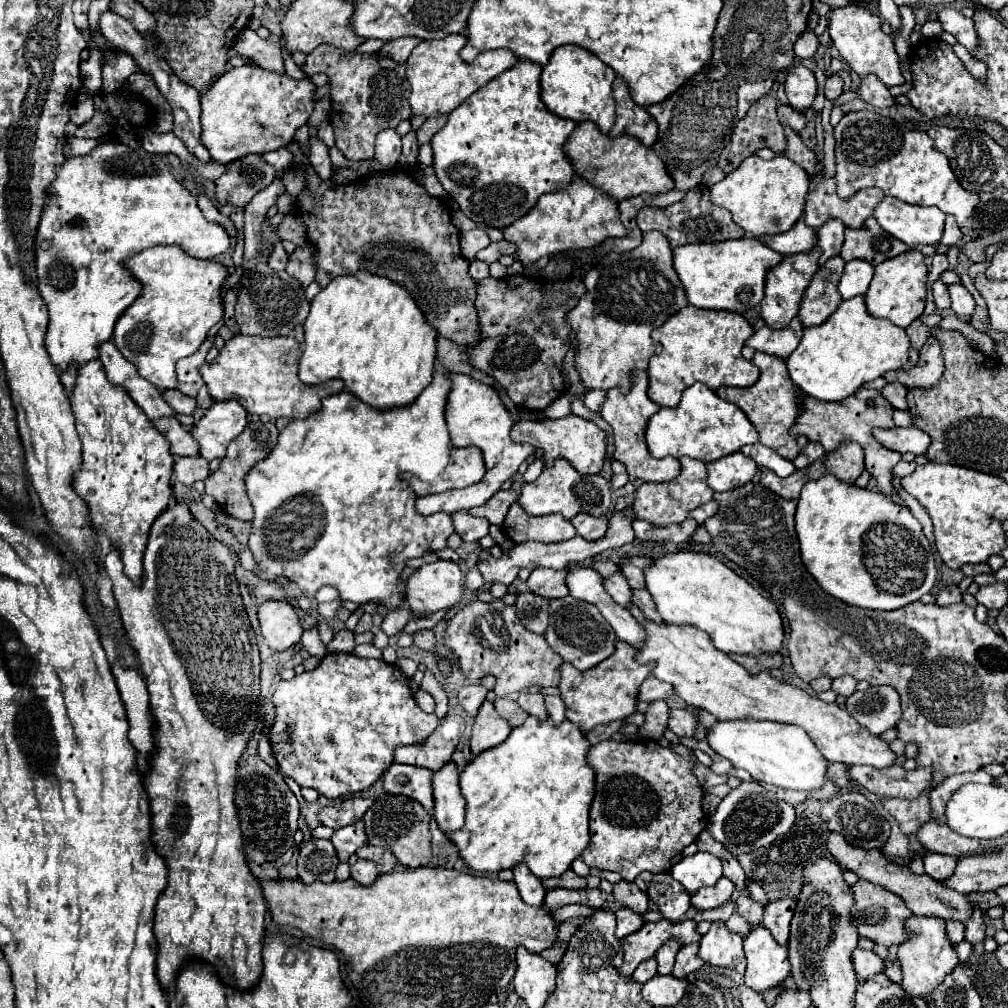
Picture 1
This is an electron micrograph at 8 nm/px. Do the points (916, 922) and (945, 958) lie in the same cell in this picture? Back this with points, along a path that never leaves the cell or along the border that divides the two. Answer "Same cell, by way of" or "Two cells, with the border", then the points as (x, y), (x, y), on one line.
Same cell, by way of (947, 946)

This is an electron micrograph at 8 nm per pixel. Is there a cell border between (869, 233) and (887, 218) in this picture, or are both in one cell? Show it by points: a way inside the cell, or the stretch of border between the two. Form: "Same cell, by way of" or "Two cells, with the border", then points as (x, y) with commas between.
Two cells, with the border (873, 217), (876, 218), (878, 224), (888, 234), (901, 240), (911, 249)

